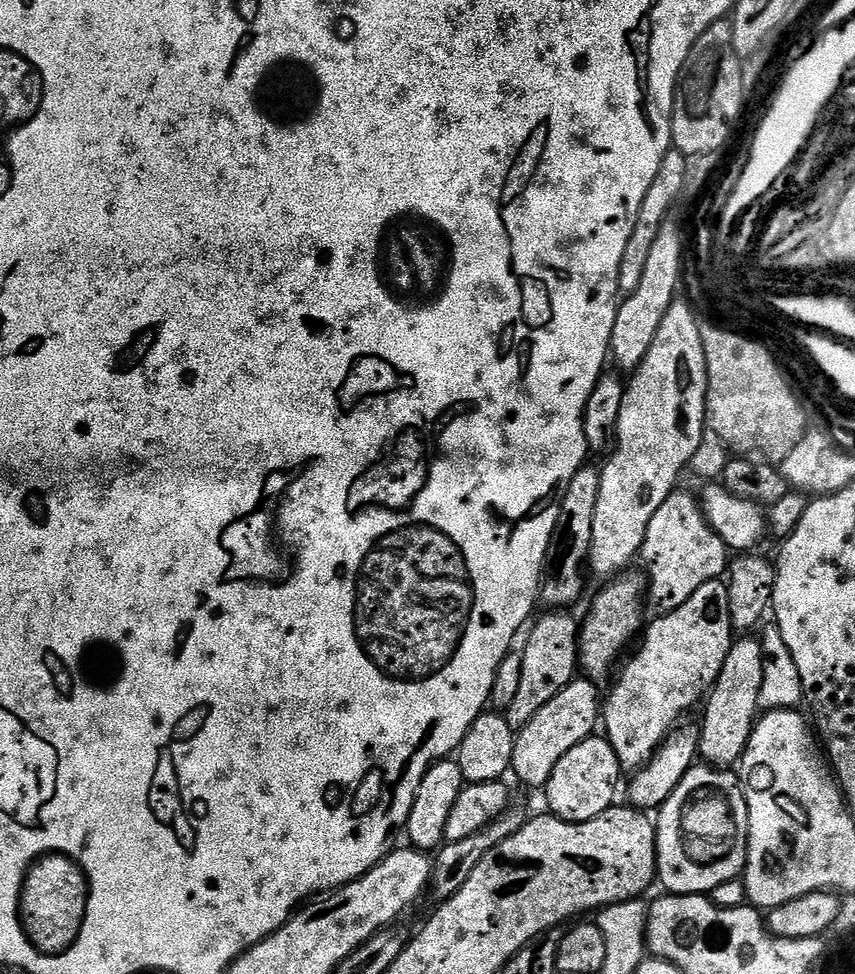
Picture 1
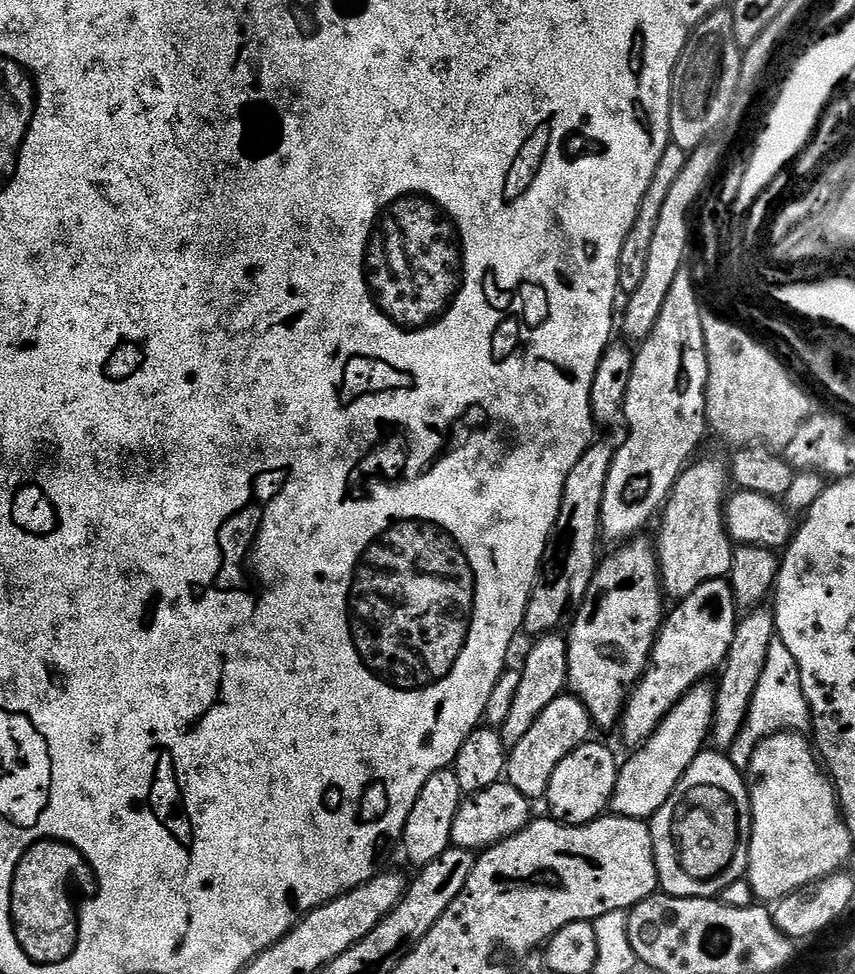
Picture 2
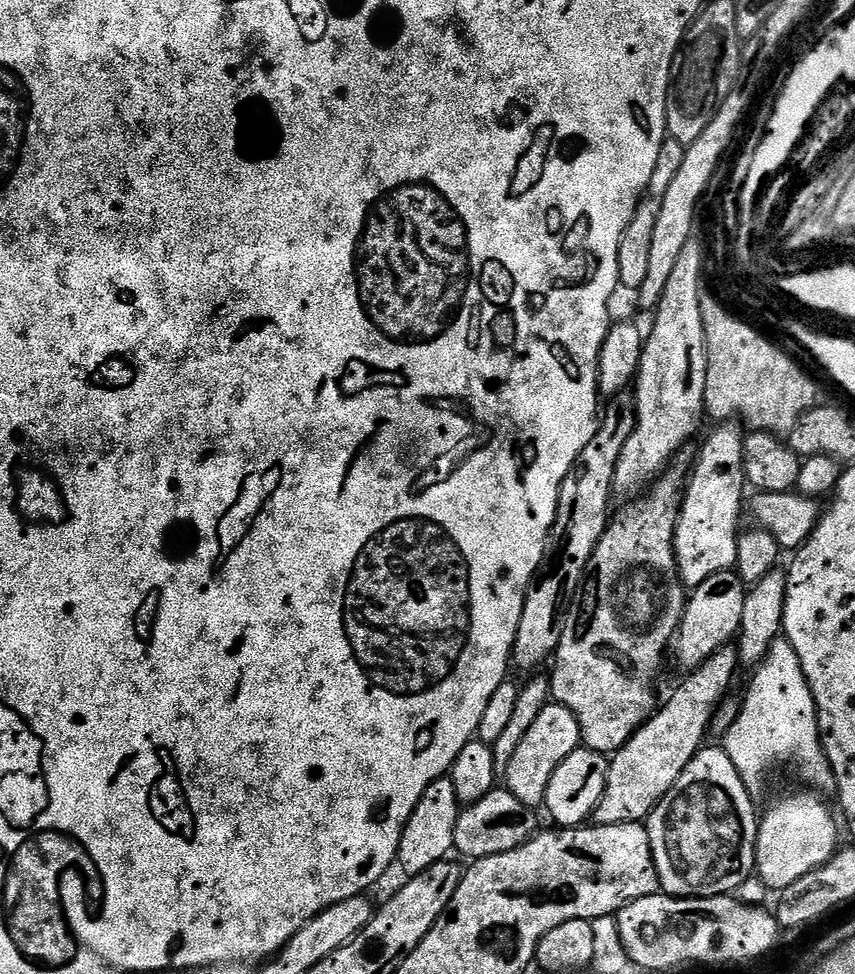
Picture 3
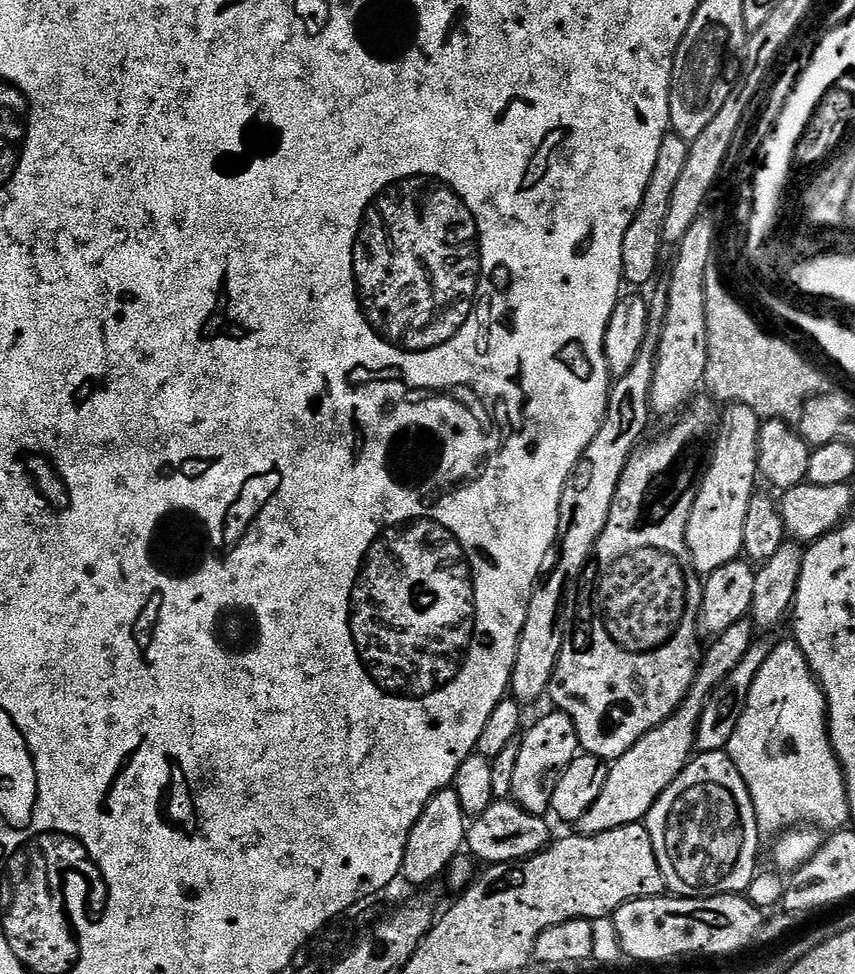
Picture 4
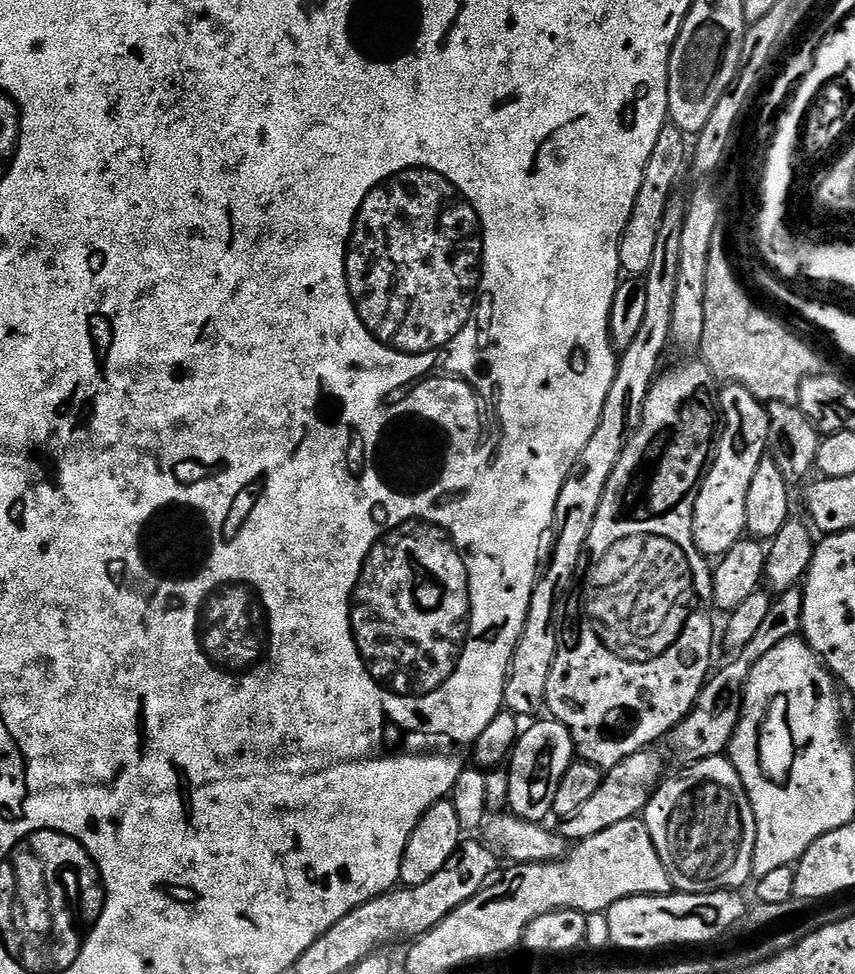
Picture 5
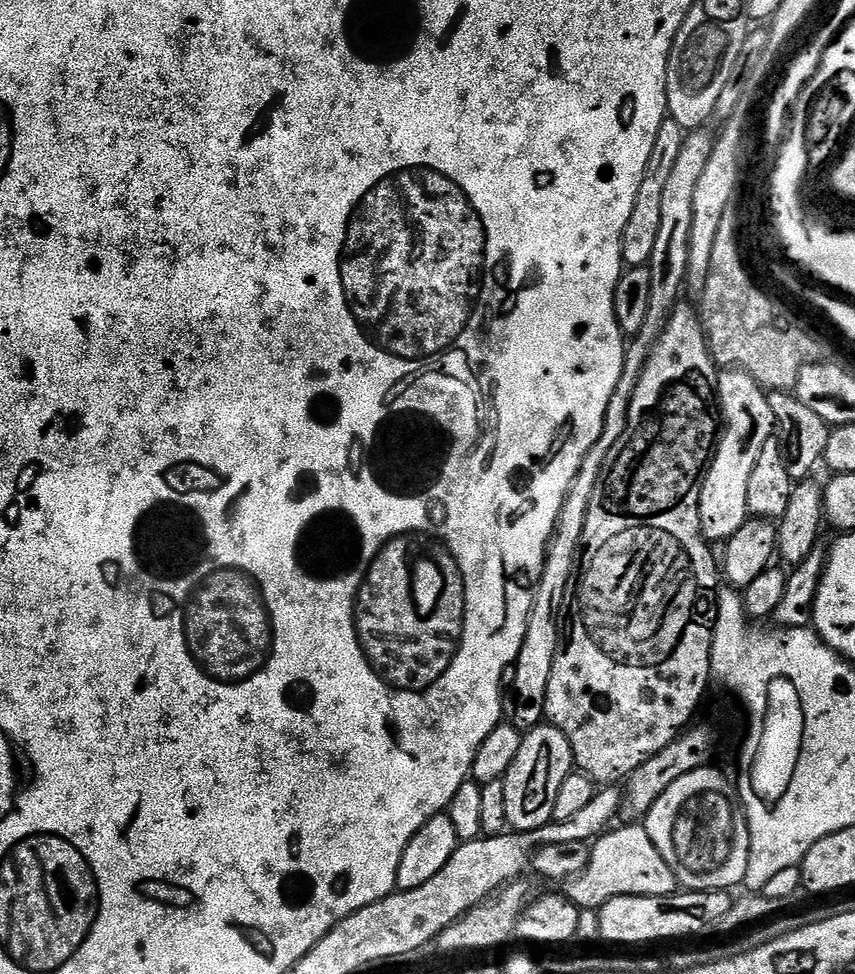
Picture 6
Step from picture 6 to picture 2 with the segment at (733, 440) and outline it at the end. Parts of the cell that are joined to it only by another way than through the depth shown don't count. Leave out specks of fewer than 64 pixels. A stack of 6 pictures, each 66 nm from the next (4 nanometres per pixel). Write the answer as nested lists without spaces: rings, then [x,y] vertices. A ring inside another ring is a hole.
[[[720,460],[695,464],[681,472],[668,493],[659,517],[660,533],[654,539],[664,591],[676,602],[685,600],[706,582],[725,579],[732,571],[734,541],[724,527],[724,505],[730,492],[729,465]]]

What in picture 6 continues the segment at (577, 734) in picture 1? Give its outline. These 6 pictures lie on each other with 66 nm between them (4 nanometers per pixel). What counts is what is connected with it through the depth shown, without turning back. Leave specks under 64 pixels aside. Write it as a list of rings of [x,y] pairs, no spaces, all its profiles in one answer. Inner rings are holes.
[[[544,722],[540,727],[523,733],[524,741],[518,746],[518,755],[510,762],[510,770],[503,778],[506,790],[506,818],[511,831],[519,834],[533,832],[553,823],[554,802],[562,782],[574,770],[572,747],[562,730]]]

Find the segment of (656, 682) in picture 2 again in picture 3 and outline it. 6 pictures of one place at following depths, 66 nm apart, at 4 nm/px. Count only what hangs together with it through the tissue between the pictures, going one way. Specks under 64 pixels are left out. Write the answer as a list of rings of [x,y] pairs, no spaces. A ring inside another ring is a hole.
[[[735,571],[719,572],[706,582],[691,589],[684,606],[684,617],[676,631],[676,638],[670,645],[671,655],[676,655],[684,670],[697,668],[710,654],[731,645],[737,639],[742,622],[742,606],[746,595],[746,585]]]

